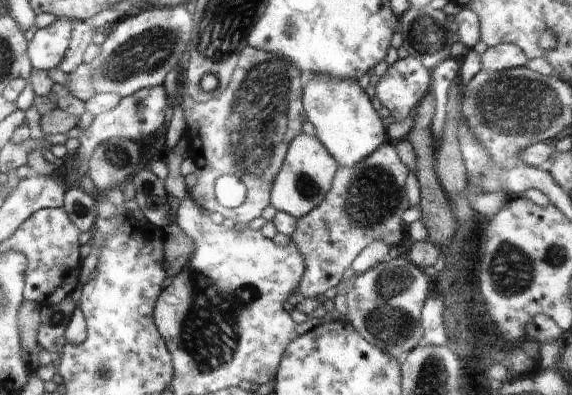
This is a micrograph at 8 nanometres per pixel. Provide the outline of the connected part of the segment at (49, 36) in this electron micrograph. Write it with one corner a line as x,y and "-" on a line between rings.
59,18
38,30
29,41
28,54
32,67
49,72
58,67
70,44
72,21

